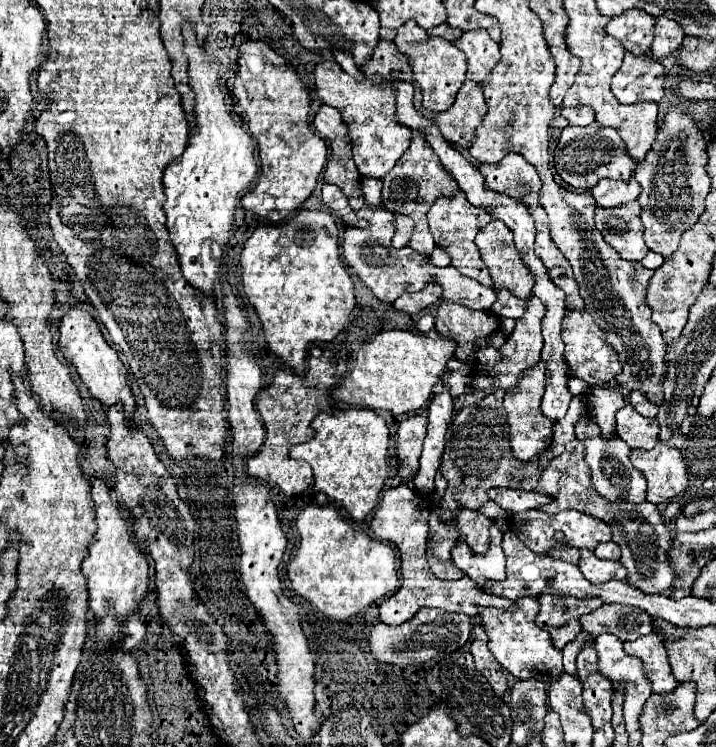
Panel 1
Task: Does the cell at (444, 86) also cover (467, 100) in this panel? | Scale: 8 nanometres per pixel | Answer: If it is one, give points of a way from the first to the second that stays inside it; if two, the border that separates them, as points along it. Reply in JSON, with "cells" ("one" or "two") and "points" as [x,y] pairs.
{"cells":"two","points":[[416,83],[422,91],[422,107],[432,114],[440,114],[445,113],[454,105],[458,91],[460,91],[460,87],[464,85],[466,79]]}

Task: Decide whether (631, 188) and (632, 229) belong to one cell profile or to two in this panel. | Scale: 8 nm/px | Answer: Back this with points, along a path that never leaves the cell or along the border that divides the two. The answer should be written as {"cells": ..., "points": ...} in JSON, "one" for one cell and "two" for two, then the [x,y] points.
{"cells":"two","points":[[597,206],[600,206],[604,209],[609,209],[612,207],[619,207],[620,205],[631,203],[632,201],[637,201]]}

